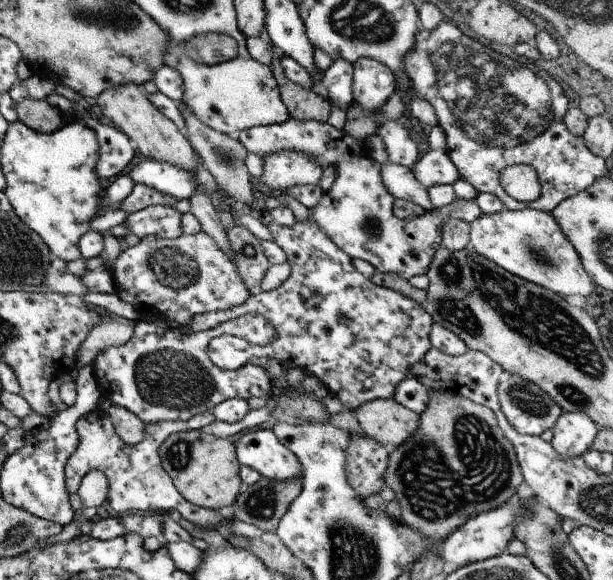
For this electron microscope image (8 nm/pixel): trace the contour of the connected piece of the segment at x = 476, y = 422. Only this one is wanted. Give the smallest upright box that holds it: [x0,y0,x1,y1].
[382,390,523,549]

